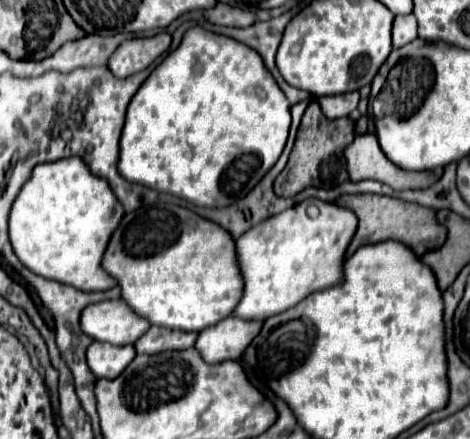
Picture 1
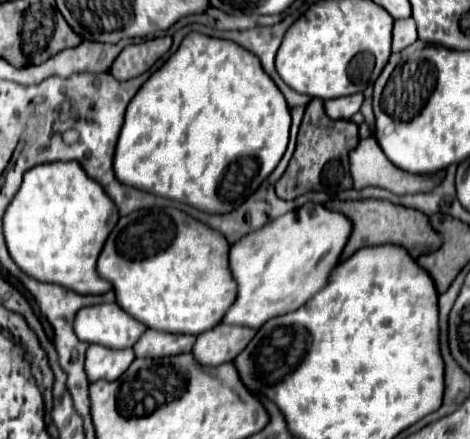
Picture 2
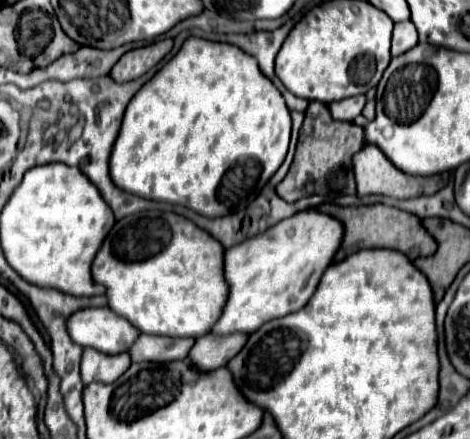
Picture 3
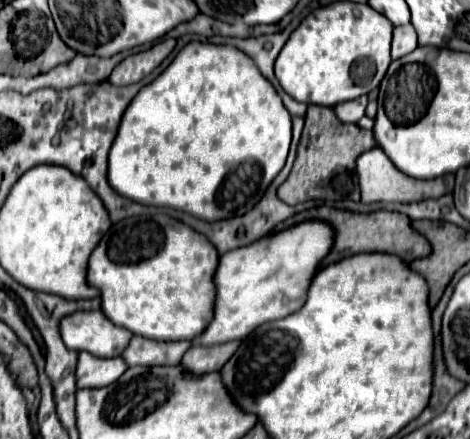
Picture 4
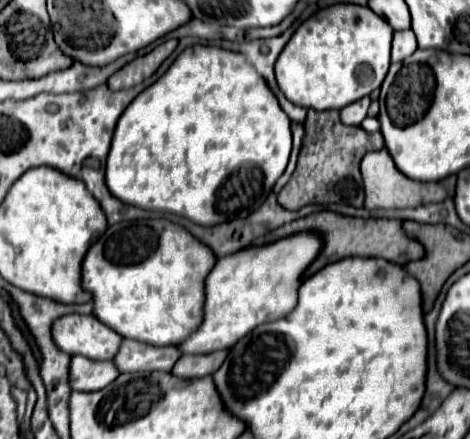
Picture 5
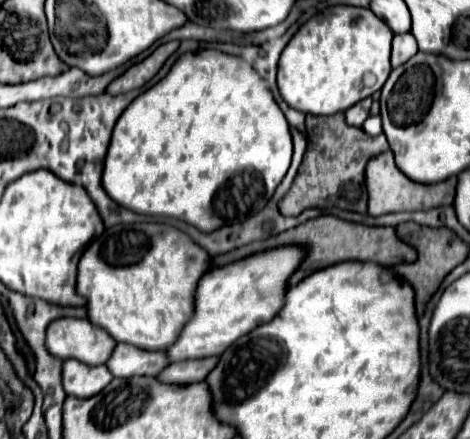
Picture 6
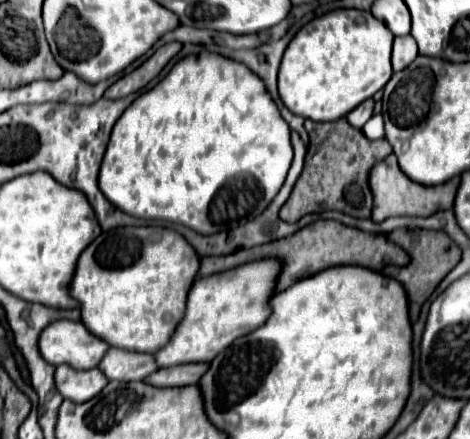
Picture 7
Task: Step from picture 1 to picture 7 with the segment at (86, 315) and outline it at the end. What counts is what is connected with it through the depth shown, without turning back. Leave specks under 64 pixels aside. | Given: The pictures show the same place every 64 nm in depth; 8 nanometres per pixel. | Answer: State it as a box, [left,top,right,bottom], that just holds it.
[38,320,108,370]

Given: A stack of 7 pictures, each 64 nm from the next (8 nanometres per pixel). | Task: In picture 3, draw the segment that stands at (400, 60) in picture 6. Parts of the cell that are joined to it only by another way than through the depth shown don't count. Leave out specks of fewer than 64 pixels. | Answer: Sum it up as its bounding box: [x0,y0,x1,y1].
[392,20,418,56]

